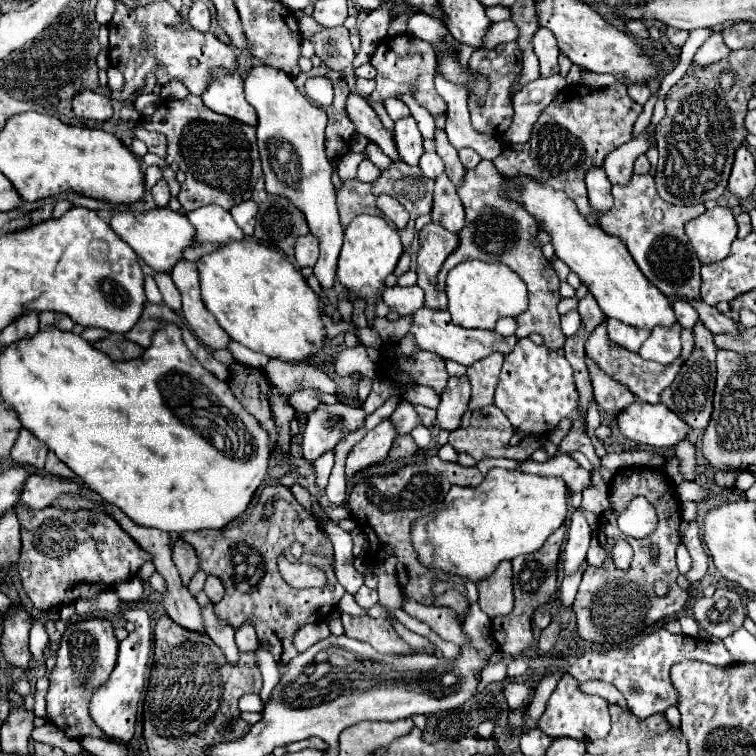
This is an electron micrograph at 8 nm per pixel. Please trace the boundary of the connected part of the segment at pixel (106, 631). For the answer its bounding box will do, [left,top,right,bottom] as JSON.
[48,620,118,738]

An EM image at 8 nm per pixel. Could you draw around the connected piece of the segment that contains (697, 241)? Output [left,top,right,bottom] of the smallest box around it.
[686,206,738,264]

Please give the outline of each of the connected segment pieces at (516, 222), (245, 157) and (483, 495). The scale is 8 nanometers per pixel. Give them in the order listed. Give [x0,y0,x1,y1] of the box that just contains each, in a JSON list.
[[436,160,564,350],[136,94,262,212],[412,468,568,582]]

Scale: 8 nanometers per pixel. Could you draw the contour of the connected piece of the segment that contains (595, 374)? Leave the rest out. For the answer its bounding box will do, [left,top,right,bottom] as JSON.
[586,356,636,424]

